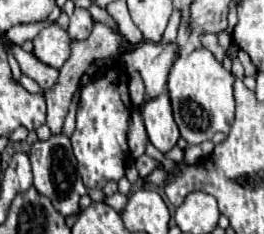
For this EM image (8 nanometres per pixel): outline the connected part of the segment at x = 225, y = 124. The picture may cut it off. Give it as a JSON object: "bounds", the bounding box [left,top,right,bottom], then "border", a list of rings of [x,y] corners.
{"bounds":[169,47,235,145],"border":[[[201,47],[189,55],[181,55],[169,71],[169,97],[173,103],[175,123],[181,131],[181,137],[189,145],[197,145],[209,141],[215,133],[229,133],[233,115],[235,115],[235,99],[233,99],[233,73],[229,73],[209,49]]]}

